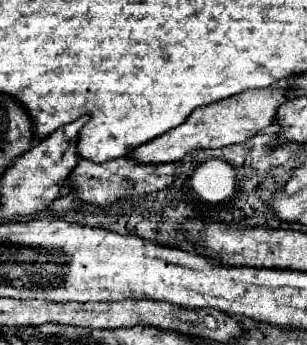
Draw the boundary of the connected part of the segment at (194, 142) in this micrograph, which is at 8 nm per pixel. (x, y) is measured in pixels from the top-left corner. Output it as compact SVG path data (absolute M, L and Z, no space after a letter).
M270 86L262 90L246 90L242 94L236 94L234 98L226 98L222 102L202 106L194 110L194 114L190 114L190 118L182 122L182 126L162 134L162 138L144 142L142 146L138 146L138 150L132 150L128 158L140 164L170 164L170 162L180 162L188 152L196 148L222 148L230 144L246 142L260 130L274 124L274 112L282 102L286 102L286 96L288 96L286 88Z

